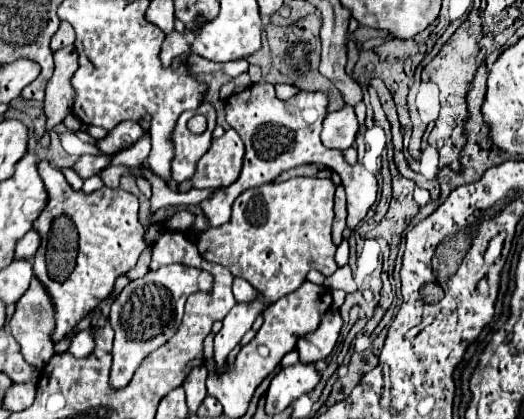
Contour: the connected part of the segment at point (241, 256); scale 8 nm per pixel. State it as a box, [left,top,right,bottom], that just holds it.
[197,177,337,367]

